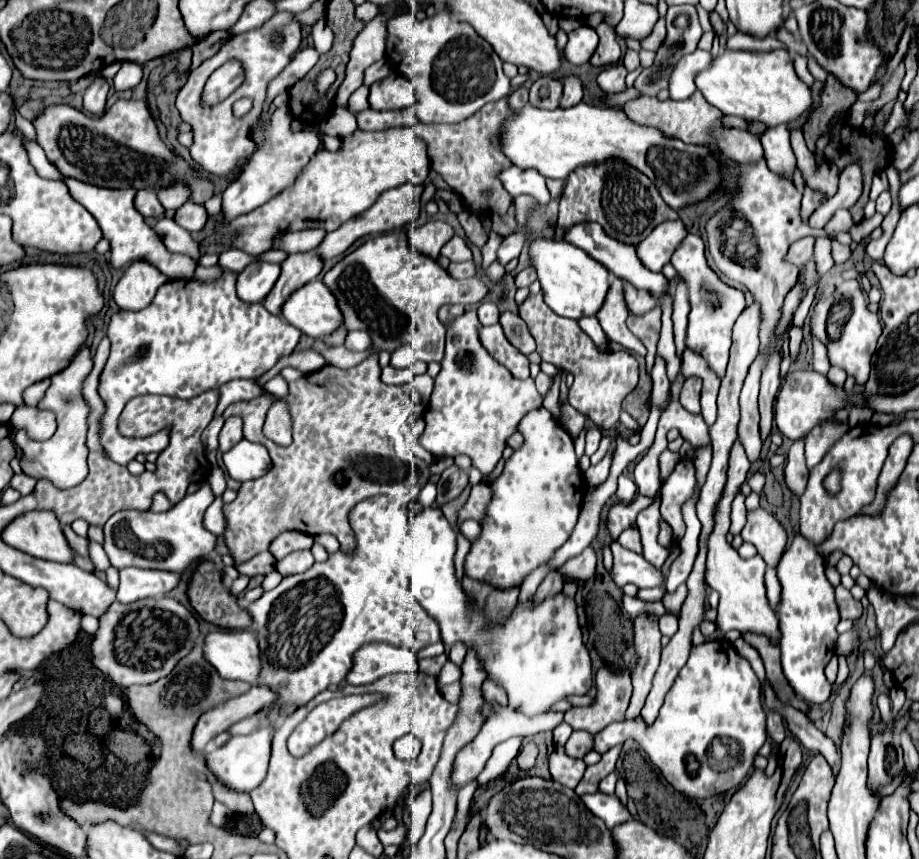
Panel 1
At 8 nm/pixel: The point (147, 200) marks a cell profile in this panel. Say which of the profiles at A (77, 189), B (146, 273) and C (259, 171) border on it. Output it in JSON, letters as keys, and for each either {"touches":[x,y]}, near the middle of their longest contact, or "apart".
{"A":{"touches":[135,207]},"B":"apart","C":"apart"}

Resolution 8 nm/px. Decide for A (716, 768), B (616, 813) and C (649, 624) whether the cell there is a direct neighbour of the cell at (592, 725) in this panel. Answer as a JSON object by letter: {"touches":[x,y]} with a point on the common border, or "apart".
{"A":{"touches":[610,725]},"B":"apart","C":{"touches":[631,694]}}

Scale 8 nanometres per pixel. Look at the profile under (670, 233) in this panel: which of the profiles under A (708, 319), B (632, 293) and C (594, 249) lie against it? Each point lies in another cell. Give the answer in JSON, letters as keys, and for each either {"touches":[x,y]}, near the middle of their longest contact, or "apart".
{"A":{"touches":[678,246]},"B":"apart","C":{"touches":[643,262]}}

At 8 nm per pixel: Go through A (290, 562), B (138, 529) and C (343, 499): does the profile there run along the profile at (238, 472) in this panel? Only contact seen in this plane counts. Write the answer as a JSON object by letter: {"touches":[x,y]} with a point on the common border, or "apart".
{"A":"apart","B":"apart","C":{"touches":[268,455]}}

